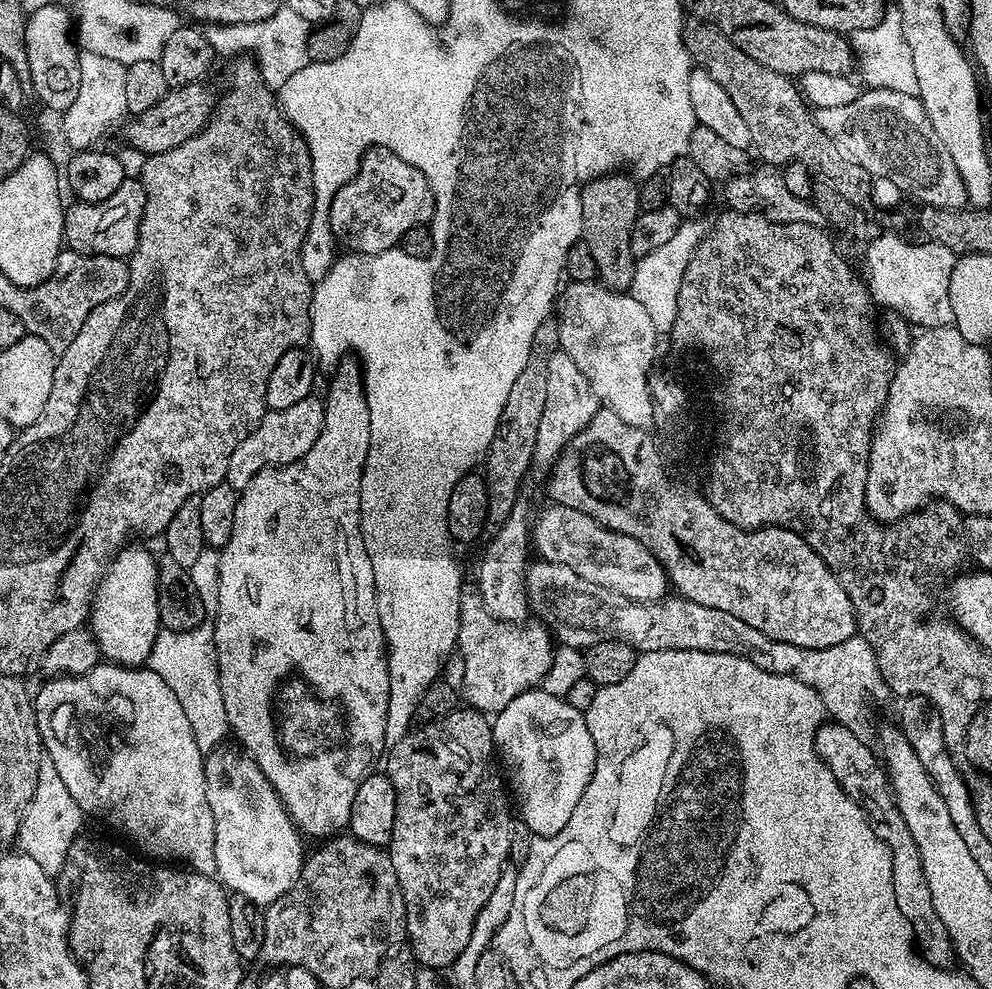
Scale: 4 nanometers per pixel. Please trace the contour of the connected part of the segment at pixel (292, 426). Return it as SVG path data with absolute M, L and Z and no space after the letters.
M319 395L302 398L295 406L286 406L286 410L265 411L258 426L230 454L228 459L227 487L242 490L258 475L263 468L278 468L282 464L293 464L300 460L318 442L324 425L324 402Z

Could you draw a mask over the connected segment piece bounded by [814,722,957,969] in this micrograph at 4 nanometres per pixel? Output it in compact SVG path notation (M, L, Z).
M825 722L816 731L814 746L818 758L834 774L838 786L851 798L861 812L868 816L868 827L886 846L892 855L890 878L896 888L898 910L913 928L915 944L921 956L932 966L951 969L957 963L956 951L942 926L942 918L934 910L934 898L930 898L930 886L926 886L926 874L922 870L922 854L918 854L918 845L914 843L914 834L906 826L902 814L892 798L892 787L888 785L888 776L884 771L877 753L867 747L865 741L859 740L846 726L835 722Z

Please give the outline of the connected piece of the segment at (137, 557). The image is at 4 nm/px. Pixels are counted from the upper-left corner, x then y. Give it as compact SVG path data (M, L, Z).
M132 542L117 551L102 582L96 585L90 609L90 631L105 661L125 668L138 668L149 663L151 648L161 631L156 589L157 567L157 557L152 557L146 549Z

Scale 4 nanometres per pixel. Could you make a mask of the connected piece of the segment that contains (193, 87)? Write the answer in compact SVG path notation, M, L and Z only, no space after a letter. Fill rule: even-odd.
M197 82L169 90L153 108L131 121L133 124L128 128L129 142L138 151L144 152L145 157L150 157L162 154L174 146L182 146L182 142L197 136L208 125L218 103L217 97L212 97L212 92L206 85L207 83Z

